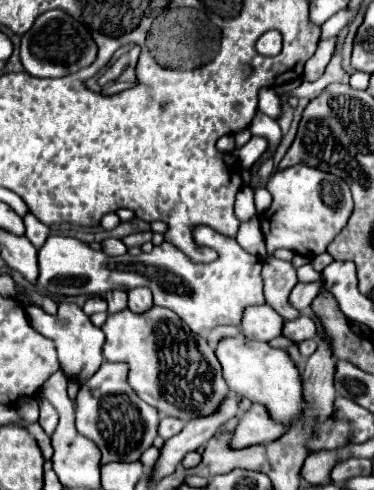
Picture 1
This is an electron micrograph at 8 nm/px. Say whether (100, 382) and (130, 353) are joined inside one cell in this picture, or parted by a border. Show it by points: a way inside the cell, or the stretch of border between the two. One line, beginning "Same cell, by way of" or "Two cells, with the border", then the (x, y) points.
Two cells, with the border (104, 361), (126, 363), (128, 365), (128, 384), (146, 404), (149, 404), (158, 411), (160, 418)

